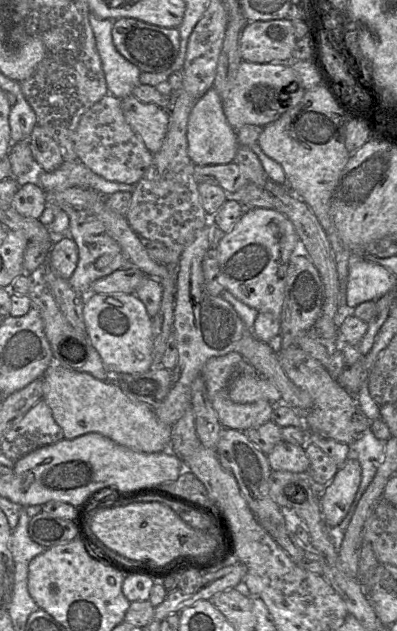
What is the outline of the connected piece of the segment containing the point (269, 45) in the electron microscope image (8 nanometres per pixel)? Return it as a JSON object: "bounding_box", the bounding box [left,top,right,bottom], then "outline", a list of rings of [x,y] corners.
{"bounding_box":[240,20,297,64],"outline":[[[291,20],[248,22],[240,36],[243,61],[266,64],[292,59],[297,38]]]}

